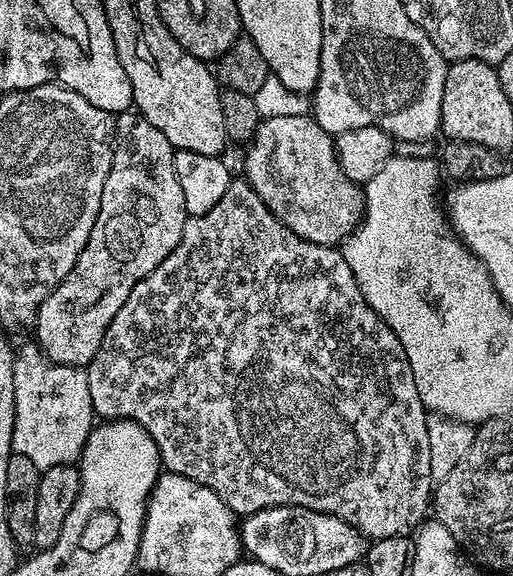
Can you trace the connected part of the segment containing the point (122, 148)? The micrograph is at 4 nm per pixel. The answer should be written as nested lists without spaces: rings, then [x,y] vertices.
[[[127,110],[117,113],[112,137],[112,151],[114,157],[108,170],[108,178],[104,182],[104,194],[100,194],[100,210],[96,222],[92,226],[92,234],[88,238],[84,250],[76,258],[76,266],[72,266],[72,270],[68,270],[64,282],[60,282],[60,286],[56,286],[56,290],[52,290],[52,294],[48,294],[48,298],[44,298],[44,302],[40,306],[40,314],[32,329],[33,335],[38,335],[36,343],[41,352],[53,363],[67,364],[83,369],[89,366],[92,358],[96,358],[96,350],[100,350],[100,342],[104,342],[104,334],[108,330],[112,318],[116,318],[116,314],[120,314],[120,306],[124,306],[124,302],[128,302],[128,294],[132,294],[136,282],[140,282],[145,276],[152,274],[152,270],[156,270],[156,266],[160,266],[160,262],[164,262],[164,258],[168,258],[168,254],[172,254],[172,250],[176,250],[176,246],[184,234],[184,226],[188,219],[184,206],[184,190],[180,190],[180,178],[176,178],[176,166],[174,165],[176,150],[168,142],[168,138],[164,138],[164,134],[160,134],[160,130],[156,130],[156,126],[152,126],[152,122],[139,116],[137,111]]]

